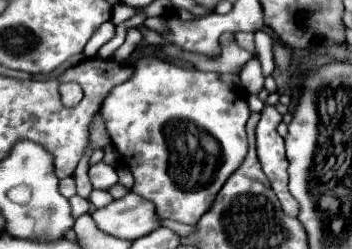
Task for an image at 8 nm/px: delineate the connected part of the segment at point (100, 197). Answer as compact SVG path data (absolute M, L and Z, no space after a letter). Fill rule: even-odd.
M93 190L91 196L89 196L89 202L91 202L95 208L103 208L103 206L111 204L113 198L111 198L111 194L105 192L105 190Z

